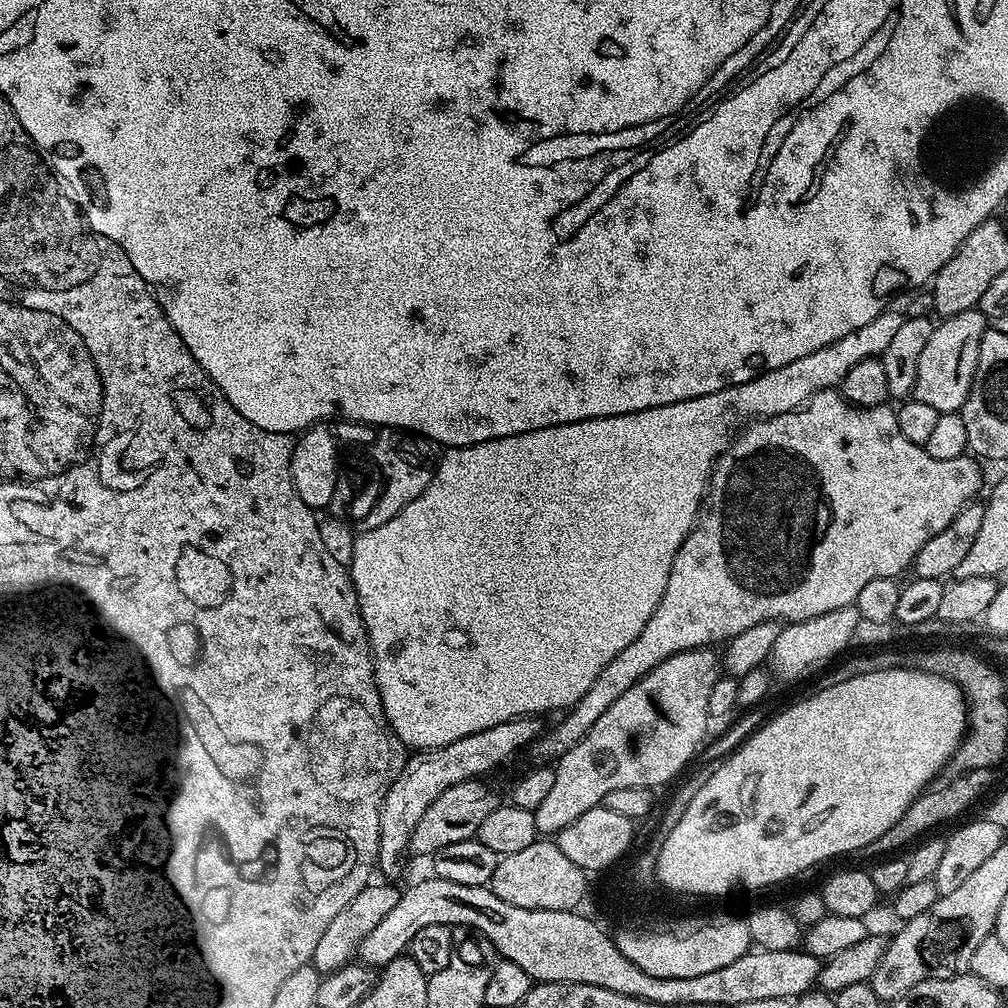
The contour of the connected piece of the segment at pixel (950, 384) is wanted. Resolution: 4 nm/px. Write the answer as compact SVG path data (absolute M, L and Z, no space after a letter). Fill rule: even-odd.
M979 307L962 310L962 314L943 317L933 327L930 339L918 358L918 378L915 399L934 406L941 412L959 412L964 407L974 382L974 370L978 366L978 350L982 346L982 334L990 323L989 317L981 314Z

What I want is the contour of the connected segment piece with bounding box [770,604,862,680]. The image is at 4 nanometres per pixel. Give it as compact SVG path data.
M855 604L830 610L830 614L818 614L818 618L785 623L772 648L771 667L774 672L776 667L777 674L784 680L800 680L803 676L818 671L823 664L830 663L839 652L846 651L856 627L861 627L861 624L860 611Z

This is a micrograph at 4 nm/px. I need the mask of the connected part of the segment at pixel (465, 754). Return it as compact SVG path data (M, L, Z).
M520 716L518 719L508 720L506 723L499 723L492 726L489 730L480 730L476 734L466 735L464 738L458 738L458 742L450 742L441 748L429 748L427 750L417 751L409 755L404 762L404 769L398 774L396 781L390 786L390 790L384 799L384 805L380 811L380 854L378 857L379 871L384 871L388 878L396 878L400 872L400 863L403 862L403 852L409 851L412 835L416 829L416 823L426 814L426 806L438 798L450 786L458 782L466 782L477 778L487 777L487 772L492 772L499 766L503 760L508 760L515 754L519 748L527 749L531 741L541 735L541 719L534 716Z

